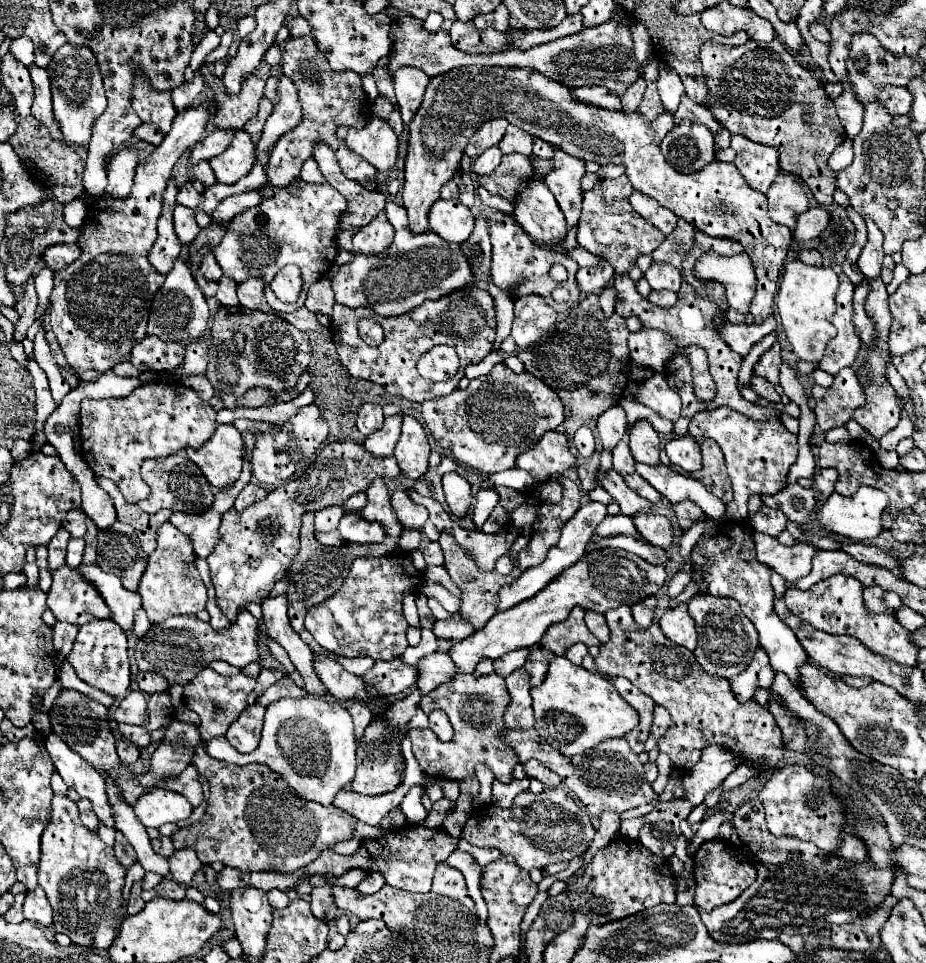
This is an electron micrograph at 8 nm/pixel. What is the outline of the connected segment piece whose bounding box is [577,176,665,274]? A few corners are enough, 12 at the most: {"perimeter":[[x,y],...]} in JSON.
{"perimeter":[[627,176],[583,194],[577,242],[629,274],[665,234],[629,204]]}

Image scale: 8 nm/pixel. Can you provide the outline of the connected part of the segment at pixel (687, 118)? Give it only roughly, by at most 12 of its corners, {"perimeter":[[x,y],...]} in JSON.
{"perimeter":[[681,100],[673,122],[697,122],[713,134],[721,124],[713,112],[693,100]]}

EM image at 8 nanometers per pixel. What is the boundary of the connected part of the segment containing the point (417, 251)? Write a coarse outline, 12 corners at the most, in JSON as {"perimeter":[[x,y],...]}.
{"perimeter":[[395,228],[381,256],[355,256],[335,274],[335,300],[401,316],[473,284],[457,244]]}

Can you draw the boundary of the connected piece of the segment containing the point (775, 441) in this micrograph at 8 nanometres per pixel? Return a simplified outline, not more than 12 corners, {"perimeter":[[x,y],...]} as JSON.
{"perimeter":[[731,408],[699,412],[695,440],[723,450],[735,496],[749,496],[777,494],[797,458],[797,436],[777,418]]}

